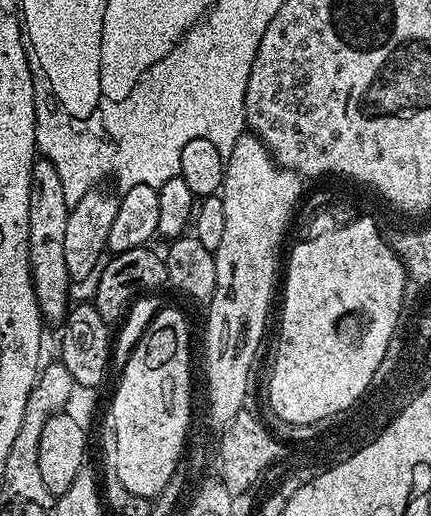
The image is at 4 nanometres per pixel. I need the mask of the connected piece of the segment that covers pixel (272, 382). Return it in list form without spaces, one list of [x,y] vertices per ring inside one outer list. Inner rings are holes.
[[[354,218],[349,224],[318,237],[302,239],[289,256],[289,273],[284,273],[285,305],[281,308],[281,337],[269,375],[267,407],[286,422],[319,423],[335,417],[361,398],[372,376],[383,362],[388,342],[399,327],[406,303],[404,262],[377,229],[373,220]]]

